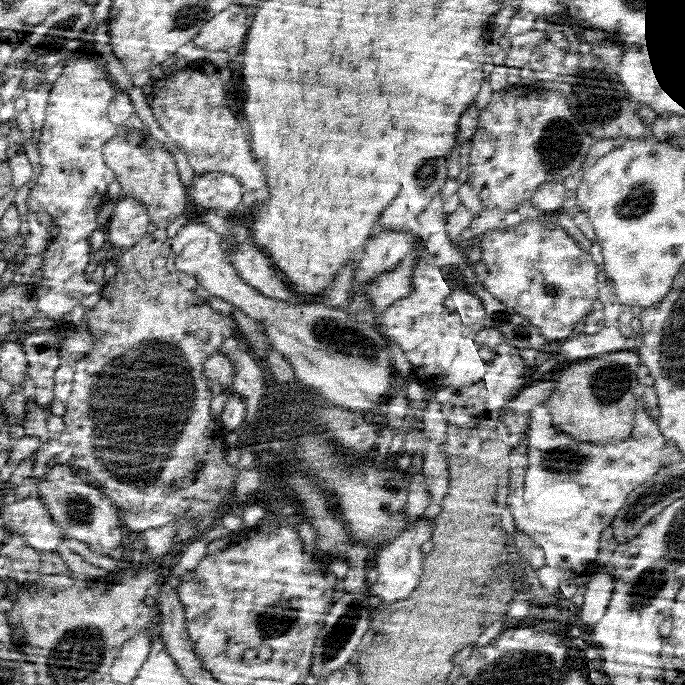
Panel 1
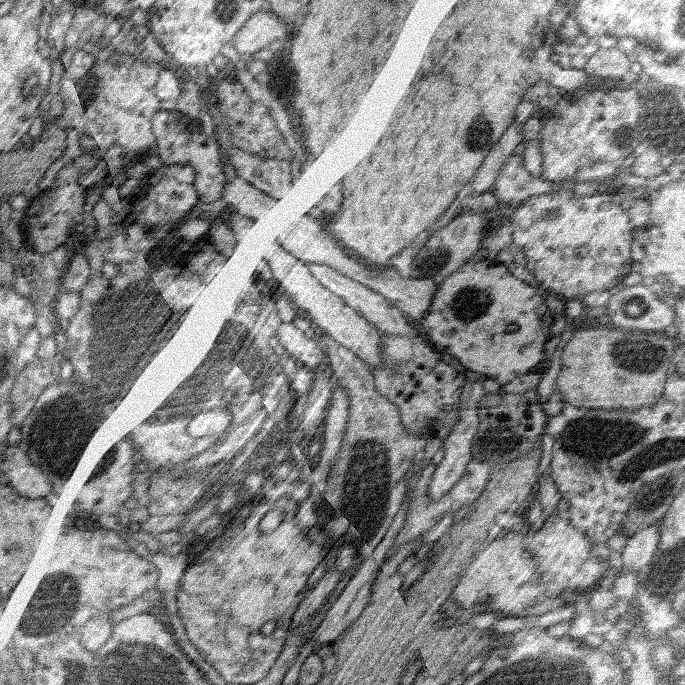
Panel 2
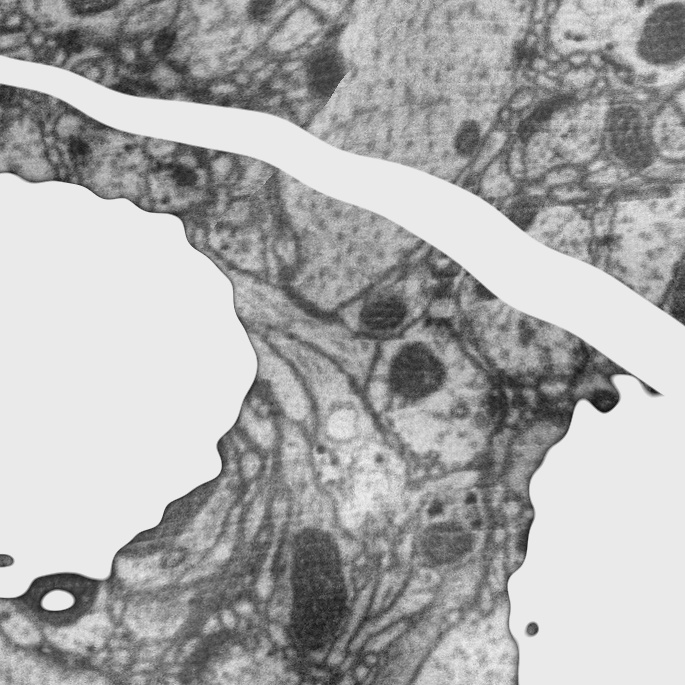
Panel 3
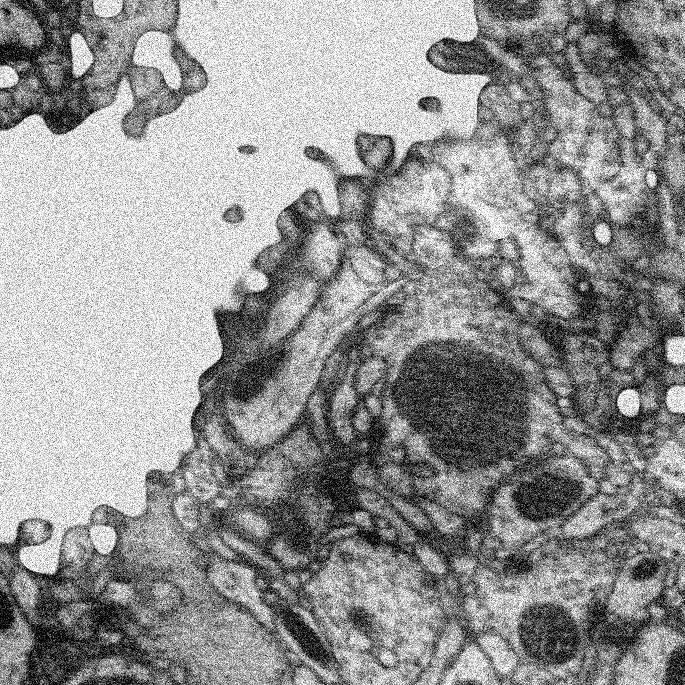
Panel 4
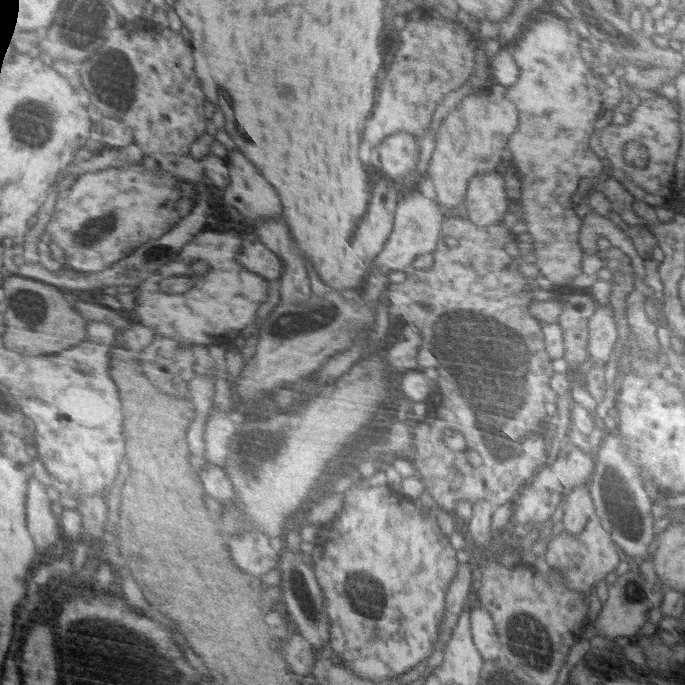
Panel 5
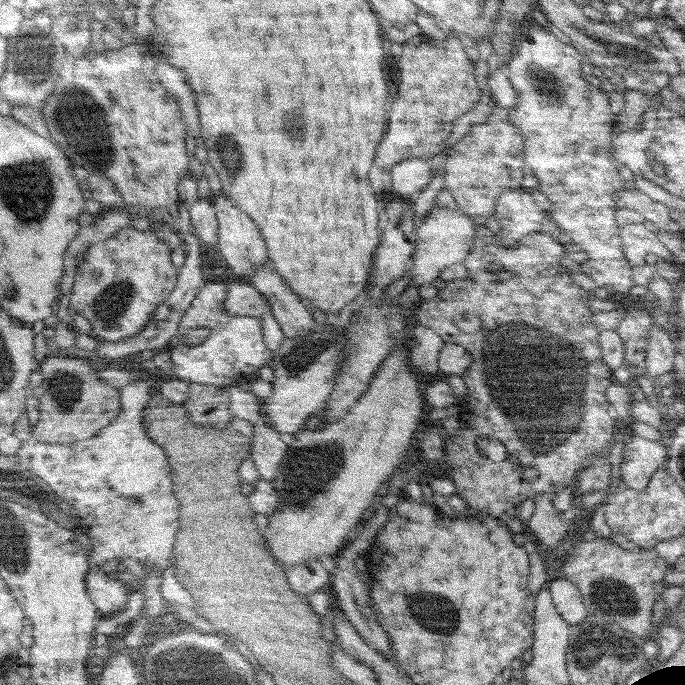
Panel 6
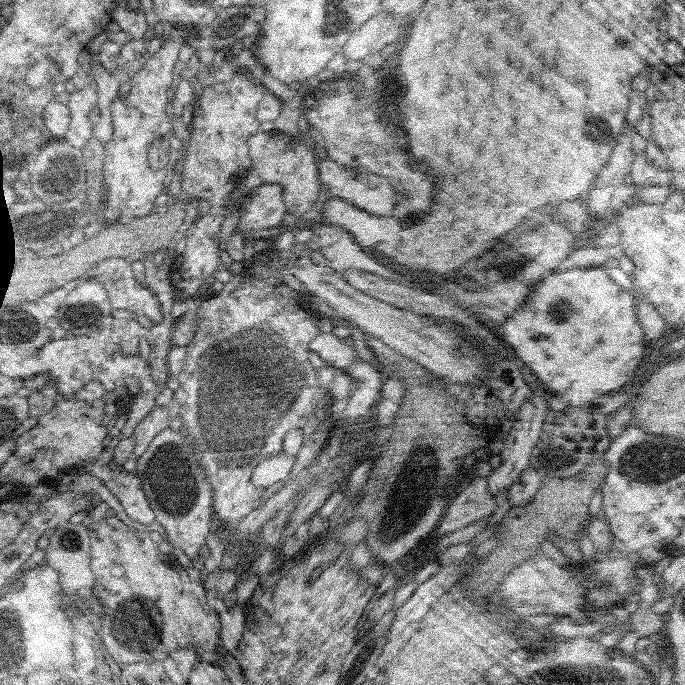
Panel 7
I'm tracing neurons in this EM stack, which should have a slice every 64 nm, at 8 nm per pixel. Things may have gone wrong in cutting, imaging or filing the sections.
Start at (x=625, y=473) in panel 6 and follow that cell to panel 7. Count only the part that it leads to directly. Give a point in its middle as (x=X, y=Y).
(x=126, y=486)

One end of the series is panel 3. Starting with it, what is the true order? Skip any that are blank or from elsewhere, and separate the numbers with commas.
3, 2, 7, 4, 1, 5, 6

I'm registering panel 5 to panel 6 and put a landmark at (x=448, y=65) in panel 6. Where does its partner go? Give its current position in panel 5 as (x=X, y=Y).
(x=447, y=36)

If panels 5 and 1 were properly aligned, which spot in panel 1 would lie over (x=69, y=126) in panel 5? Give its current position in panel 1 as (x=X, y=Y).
(x=594, y=197)

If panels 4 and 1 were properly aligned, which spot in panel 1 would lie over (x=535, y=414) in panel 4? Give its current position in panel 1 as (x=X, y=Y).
(x=84, y=418)

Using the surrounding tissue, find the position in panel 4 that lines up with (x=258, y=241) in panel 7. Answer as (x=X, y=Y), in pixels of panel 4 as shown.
(x=477, y=269)

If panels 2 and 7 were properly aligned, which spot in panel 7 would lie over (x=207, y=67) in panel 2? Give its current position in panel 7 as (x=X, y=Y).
(x=310, y=83)

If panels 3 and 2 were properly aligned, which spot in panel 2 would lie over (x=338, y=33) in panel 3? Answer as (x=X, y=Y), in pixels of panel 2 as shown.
(x=293, y=39)

